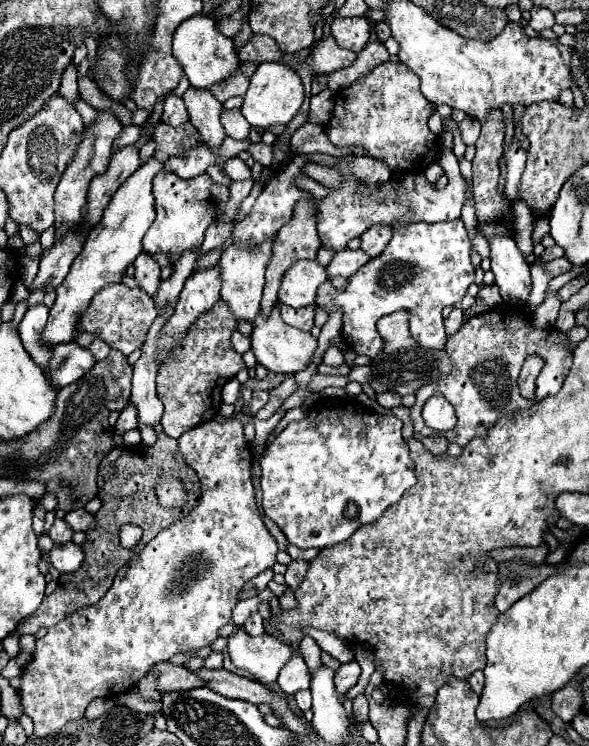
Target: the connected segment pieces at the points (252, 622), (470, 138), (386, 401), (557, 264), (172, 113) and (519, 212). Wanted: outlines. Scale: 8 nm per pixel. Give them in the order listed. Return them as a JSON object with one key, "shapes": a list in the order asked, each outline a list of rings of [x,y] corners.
{"shapes":[[[[252,613],[248,617],[248,621],[244,623],[244,631],[252,637],[258,637],[258,635],[264,635],[264,625],[262,625],[262,617],[260,613]]],[[[466,117],[462,123],[460,123],[460,131],[462,131],[462,139],[466,145],[474,145],[478,135],[480,135],[480,121],[478,119],[472,119],[472,117]]],[[[386,391],[386,393],[380,393],[380,395],[376,397],[376,401],[378,401],[382,407],[386,407],[386,409],[400,407],[400,405],[402,405],[402,401],[400,401],[400,399],[402,399],[400,395],[396,395],[396,393],[390,393],[390,391]]],[[[558,257],[558,259],[552,259],[552,261],[540,261],[540,263],[542,263],[542,267],[546,269],[546,273],[550,277],[562,275],[562,273],[566,273],[566,271],[572,269],[572,263],[566,261],[566,257]]],[[[168,95],[166,97],[162,121],[168,123],[168,125],[172,125],[172,127],[178,127],[178,125],[184,125],[184,123],[190,121],[186,105],[184,105],[184,101],[180,97],[176,97],[176,95]]],[[[524,201],[512,203],[514,211],[514,241],[518,249],[528,257],[532,253],[532,229],[534,229],[534,213],[524,205]]]]}

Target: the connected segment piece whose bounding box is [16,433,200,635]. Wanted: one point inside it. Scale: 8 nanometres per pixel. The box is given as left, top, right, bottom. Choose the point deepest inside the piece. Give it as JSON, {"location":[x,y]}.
{"location":[128,496]}

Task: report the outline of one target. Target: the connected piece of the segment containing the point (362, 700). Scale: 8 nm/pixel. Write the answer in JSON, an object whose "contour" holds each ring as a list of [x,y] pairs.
{"contour":[[[358,695],[358,697],[354,699],[354,719],[356,719],[358,723],[370,721],[370,719],[368,719],[368,699],[366,699],[366,695]]]}

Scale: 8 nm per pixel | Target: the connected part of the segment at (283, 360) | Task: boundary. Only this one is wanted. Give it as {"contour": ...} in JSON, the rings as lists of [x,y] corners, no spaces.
{"contour":[[[276,303],[272,307],[272,313],[268,317],[262,317],[262,313],[256,315],[250,339],[252,339],[252,351],[258,359],[258,363],[274,373],[296,373],[296,371],[306,369],[316,351],[316,339],[310,333],[290,327],[288,323],[282,321],[280,303]]]}

